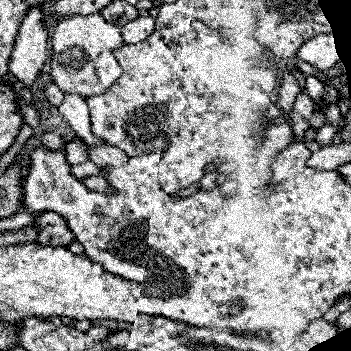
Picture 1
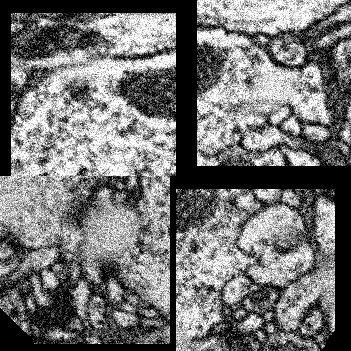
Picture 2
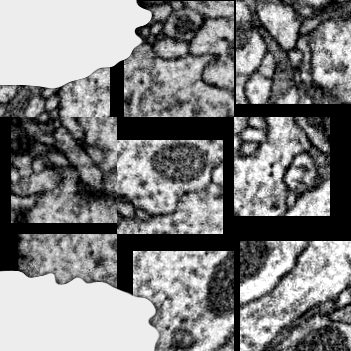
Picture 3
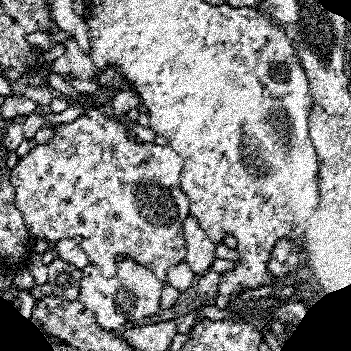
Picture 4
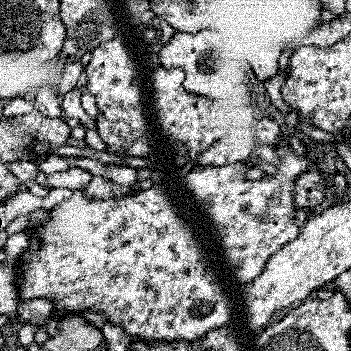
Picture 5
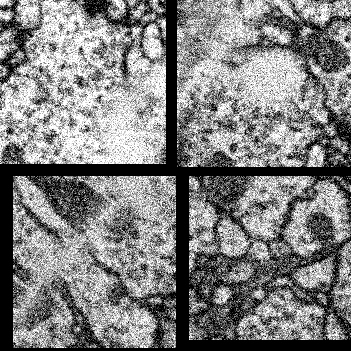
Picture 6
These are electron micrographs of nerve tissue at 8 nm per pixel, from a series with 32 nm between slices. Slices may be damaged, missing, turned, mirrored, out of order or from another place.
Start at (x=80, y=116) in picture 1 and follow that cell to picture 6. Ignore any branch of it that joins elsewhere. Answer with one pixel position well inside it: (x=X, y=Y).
(x=259, y=251)

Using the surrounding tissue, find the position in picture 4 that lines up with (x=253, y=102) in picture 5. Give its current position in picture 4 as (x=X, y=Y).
(x=182, y=297)

